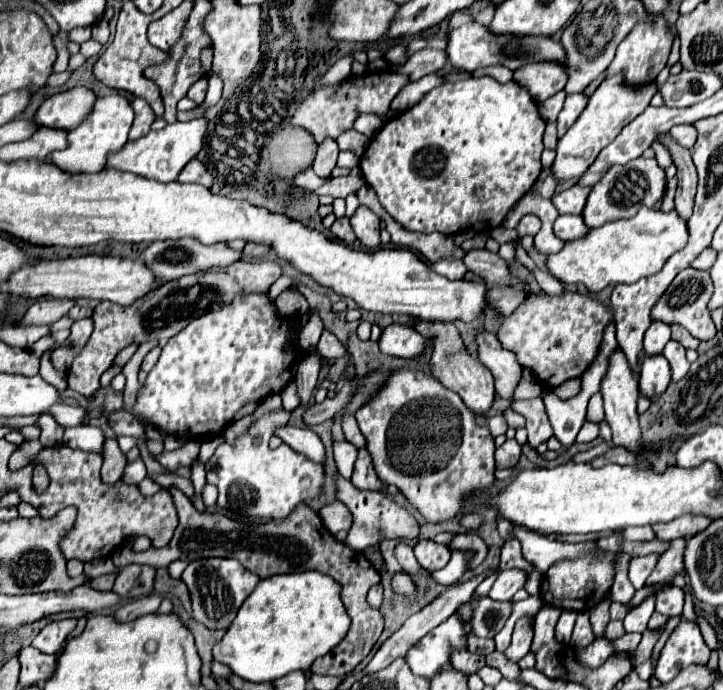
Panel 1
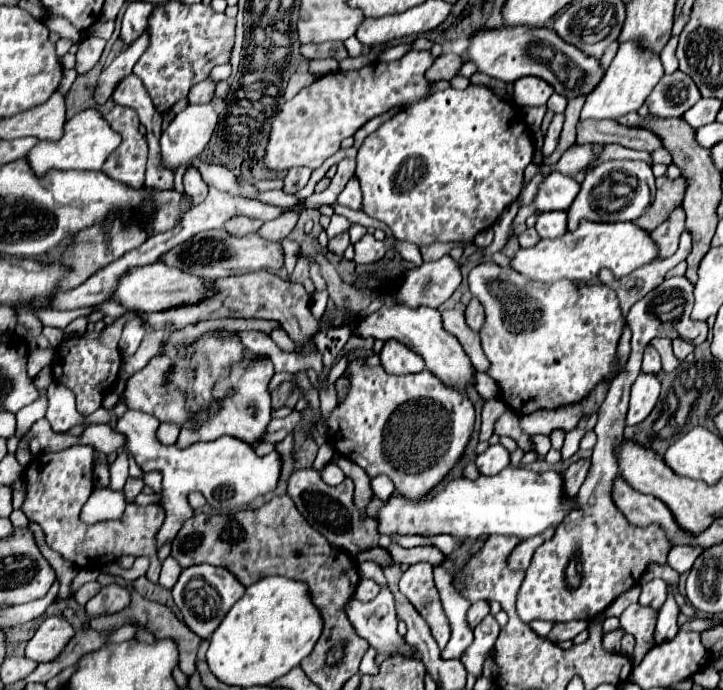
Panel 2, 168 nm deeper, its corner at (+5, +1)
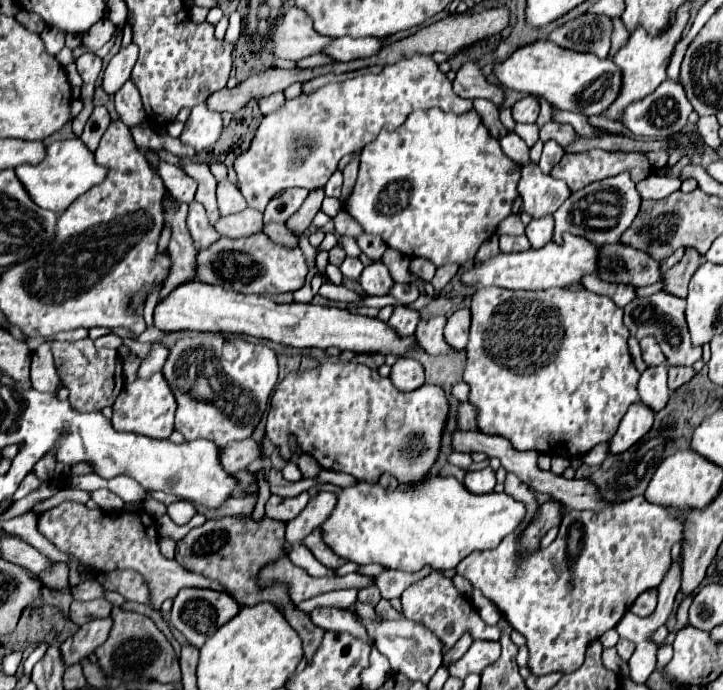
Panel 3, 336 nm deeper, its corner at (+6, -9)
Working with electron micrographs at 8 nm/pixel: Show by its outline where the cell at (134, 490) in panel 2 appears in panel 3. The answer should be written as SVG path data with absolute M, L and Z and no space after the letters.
M59 490L53 498L37 503L33 511L38 513L48 509L51 510L51 508L59 506L61 502L87 502L87 500L89 500L89 492L83 492L83 490Z

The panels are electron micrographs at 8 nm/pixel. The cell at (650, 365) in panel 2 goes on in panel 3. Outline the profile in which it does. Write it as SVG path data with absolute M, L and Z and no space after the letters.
M665 364L647 368L641 374L641 380L639 380L639 396L641 396L641 402L645 406L649 406L653 412L665 408L665 402L669 400L667 366Z

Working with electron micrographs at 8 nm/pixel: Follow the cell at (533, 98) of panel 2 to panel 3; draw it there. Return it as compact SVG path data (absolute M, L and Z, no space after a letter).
M527 96L527 98L519 100L519 102L511 108L511 112L513 112L513 120L515 120L517 124L533 124L533 122L537 120L537 114L539 114L539 104L537 104L535 98Z

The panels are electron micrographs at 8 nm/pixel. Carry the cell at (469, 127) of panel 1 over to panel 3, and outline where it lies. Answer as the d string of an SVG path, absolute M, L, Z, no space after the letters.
M417 110L395 132L381 132L379 138L367 144L361 152L361 170L357 184L343 204L343 210L357 224L383 238L383 242L403 256L427 258L435 266L449 262L467 264L475 258L479 246L491 238L497 224L511 214L517 194L517 162L507 158L499 142L489 134L479 114L449 114L443 110Z

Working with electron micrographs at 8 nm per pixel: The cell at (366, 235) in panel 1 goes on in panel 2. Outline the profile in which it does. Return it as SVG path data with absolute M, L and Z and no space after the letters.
M364 234L356 244L354 244L354 258L360 264L368 264L368 262L378 262L382 260L386 246L382 242L378 242L372 234Z

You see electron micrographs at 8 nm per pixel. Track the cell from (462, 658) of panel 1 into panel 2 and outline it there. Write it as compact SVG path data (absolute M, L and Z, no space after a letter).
M428 562L412 564L400 580L400 592L412 602L412 606L428 622L438 646L446 648L450 638L450 624L440 606L440 596L434 586L432 570L434 568Z

